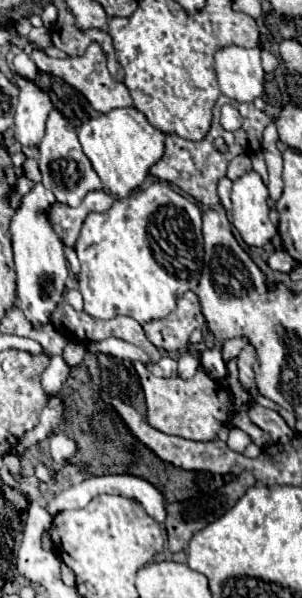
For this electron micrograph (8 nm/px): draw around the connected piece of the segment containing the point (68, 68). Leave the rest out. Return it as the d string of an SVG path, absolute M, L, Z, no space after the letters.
M93 42L87 52L83 56L75 56L75 58L67 58L67 60L61 60L61 58L49 58L43 50L35 48L31 52L31 60L37 64L37 68L41 72L47 72L51 76L59 76L63 78L69 86L77 88L87 100L89 104L101 112L101 114L107 114L109 110L115 110L115 108L127 108L127 106L133 106L133 98L127 90L127 86L123 82L115 82L105 66L105 54L101 50L101 44L99 42Z

